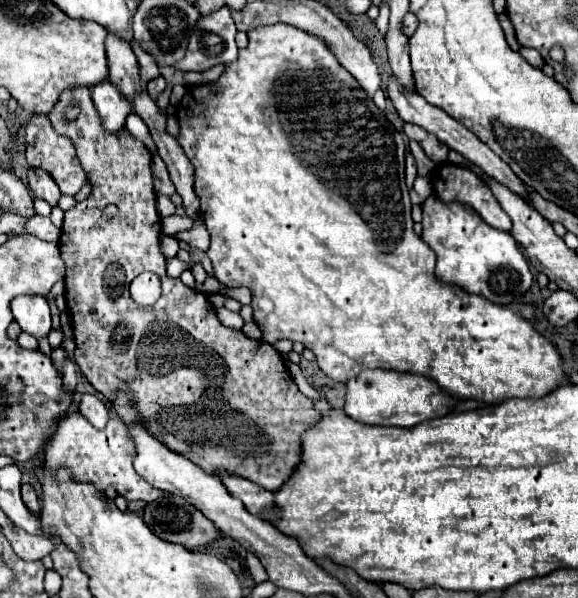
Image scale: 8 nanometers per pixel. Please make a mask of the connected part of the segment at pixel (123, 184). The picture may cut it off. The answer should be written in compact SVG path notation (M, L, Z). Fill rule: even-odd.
M81 86L79 90L63 90L47 118L57 134L67 136L73 142L87 182L93 188L87 200L65 212L59 238L61 256L67 266L65 300L77 344L75 362L81 372L107 400L113 400L119 390L127 392L139 408L149 432L173 452L191 458L205 472L225 470L271 492L279 490L301 460L301 434L319 418L313 400L299 392L281 354L271 344L251 340L241 330L225 328L219 322L215 308L201 292L187 288L179 278L167 278L167 260L159 248L161 216L155 206L157 196L153 190L151 152L145 144L133 138L127 128L107 132L91 100L91 88L87 86ZM73 102L79 102L81 114L75 122L65 122L65 108ZM109 204L117 206L113 218L107 218L103 212ZM141 272L153 272L161 280L161 298L151 308L141 308L129 296L129 284Z

